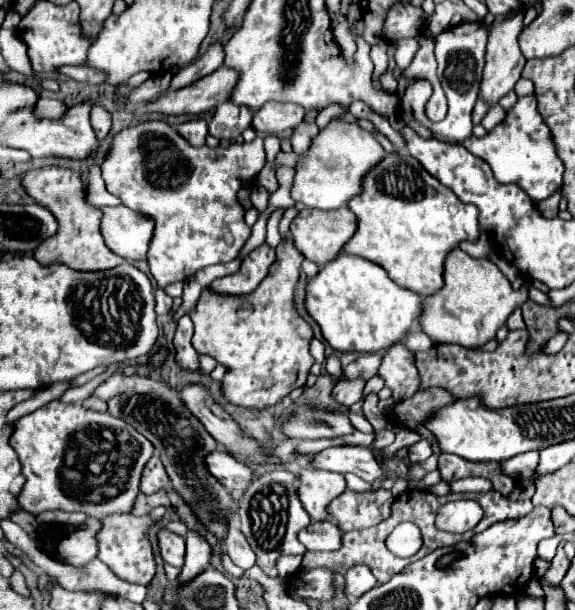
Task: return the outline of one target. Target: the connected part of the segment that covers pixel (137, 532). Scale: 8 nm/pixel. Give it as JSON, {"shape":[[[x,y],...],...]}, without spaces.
{"shape":[[[153,508],[151,512],[143,514],[143,516],[135,516],[131,512],[127,514],[117,514],[117,516],[107,516],[101,520],[101,532],[97,532],[97,558],[101,562],[105,562],[111,572],[131,584],[149,584],[151,578],[155,576],[157,564],[153,560],[153,548],[149,542],[149,528],[159,522],[165,516],[165,508]]]}

